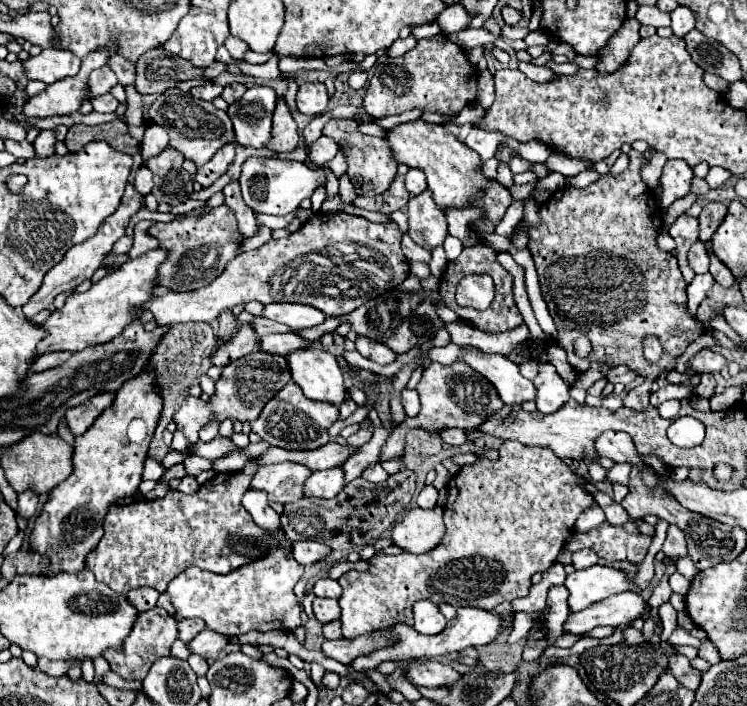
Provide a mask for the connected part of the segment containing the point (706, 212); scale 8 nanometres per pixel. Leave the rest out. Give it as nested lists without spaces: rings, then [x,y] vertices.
[[[707,203],[699,215],[699,239],[705,243],[713,237],[723,217],[727,215],[727,207],[723,203]]]

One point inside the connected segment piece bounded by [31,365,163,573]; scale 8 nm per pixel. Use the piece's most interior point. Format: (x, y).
(108, 461)

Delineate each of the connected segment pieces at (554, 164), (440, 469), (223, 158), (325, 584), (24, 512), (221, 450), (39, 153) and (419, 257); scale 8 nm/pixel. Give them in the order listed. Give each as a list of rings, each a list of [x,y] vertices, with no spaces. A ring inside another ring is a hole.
[[[555,151],[547,157],[547,161],[545,161],[543,165],[545,165],[547,169],[551,169],[551,171],[563,173],[567,179],[569,179],[569,177],[575,177],[575,175],[581,173],[581,171],[589,171],[589,169],[593,167],[591,161],[573,159],[573,157],[569,157],[569,155],[561,155],[561,153],[555,153]]]
[[[438,463],[435,466],[436,471],[436,479],[433,482],[433,486],[440,491],[441,489],[447,487],[447,483],[449,482],[449,479],[451,476],[449,475],[448,470],[443,466],[442,463]]]
[[[225,143],[225,145],[213,155],[213,159],[211,159],[209,163],[205,163],[203,167],[197,169],[195,179],[201,183],[201,187],[213,185],[213,181],[219,179],[219,177],[227,171],[227,167],[229,167],[229,163],[233,161],[233,157],[235,157],[235,143]]]
[[[323,577],[315,583],[313,587],[313,593],[319,595],[319,597],[333,597],[333,599],[339,599],[341,597],[341,585],[339,581],[331,579],[331,577]]]
[[[25,491],[19,495],[19,507],[17,507],[17,515],[23,519],[29,519],[33,513],[37,511],[37,495],[33,495],[33,491]]]
[[[217,437],[213,439],[211,443],[195,443],[195,445],[189,445],[191,453],[193,455],[199,455],[199,457],[205,457],[209,461],[215,461],[219,457],[223,457],[227,451],[235,449],[235,445],[229,441],[229,439],[223,439],[223,437]]]
[[[41,131],[39,133],[39,137],[35,139],[35,143],[33,143],[33,147],[35,147],[35,159],[45,159],[45,157],[51,157],[55,151],[53,151],[53,147],[55,147],[55,135],[53,135],[53,131]]]
[[[405,233],[403,235],[403,241],[401,241],[401,247],[403,247],[403,253],[405,253],[405,259],[409,261],[409,263],[429,263],[431,261],[431,251],[427,251],[427,249],[421,249],[411,237],[409,237],[409,233]]]

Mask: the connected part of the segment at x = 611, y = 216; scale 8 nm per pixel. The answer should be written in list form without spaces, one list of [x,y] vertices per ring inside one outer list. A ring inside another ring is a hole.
[[[631,149],[631,163],[623,175],[601,175],[585,189],[567,185],[555,191],[539,209],[541,225],[529,227],[529,251],[537,267],[543,299],[559,329],[557,343],[567,351],[567,361],[577,371],[587,371],[593,361],[607,361],[611,365],[627,365],[653,381],[663,369],[675,369],[675,357],[681,355],[687,345],[709,333],[709,327],[687,309],[687,283],[679,271],[677,259],[661,251],[655,243],[663,219],[653,191],[641,177],[643,165],[647,165],[647,159]],[[583,335],[591,341],[591,353],[585,359],[577,357],[573,347],[575,339]],[[647,335],[655,335],[665,349],[659,363],[653,365],[643,359],[643,339]]]

